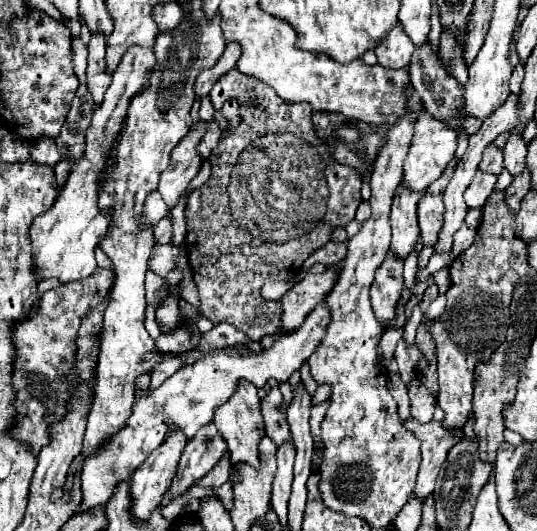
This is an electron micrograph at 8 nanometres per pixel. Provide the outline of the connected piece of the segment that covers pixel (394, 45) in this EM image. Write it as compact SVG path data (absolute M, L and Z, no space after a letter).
M395 24L395 28L389 30L389 36L385 36L385 40L381 40L381 44L373 48L373 52L381 66L405 68L411 60L413 42L405 36L405 32L401 32L401 24Z

